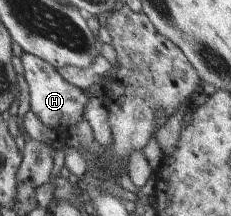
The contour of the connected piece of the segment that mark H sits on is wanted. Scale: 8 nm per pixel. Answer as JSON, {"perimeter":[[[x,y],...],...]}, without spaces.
{"perimeter":[[[22,53],[19,57],[23,67],[23,79],[29,88],[29,108],[35,113],[45,127],[55,131],[57,139],[64,141],[68,128],[83,119],[83,109],[90,97],[87,97],[80,88],[70,85],[57,75],[51,64],[47,64],[41,57]]]}

